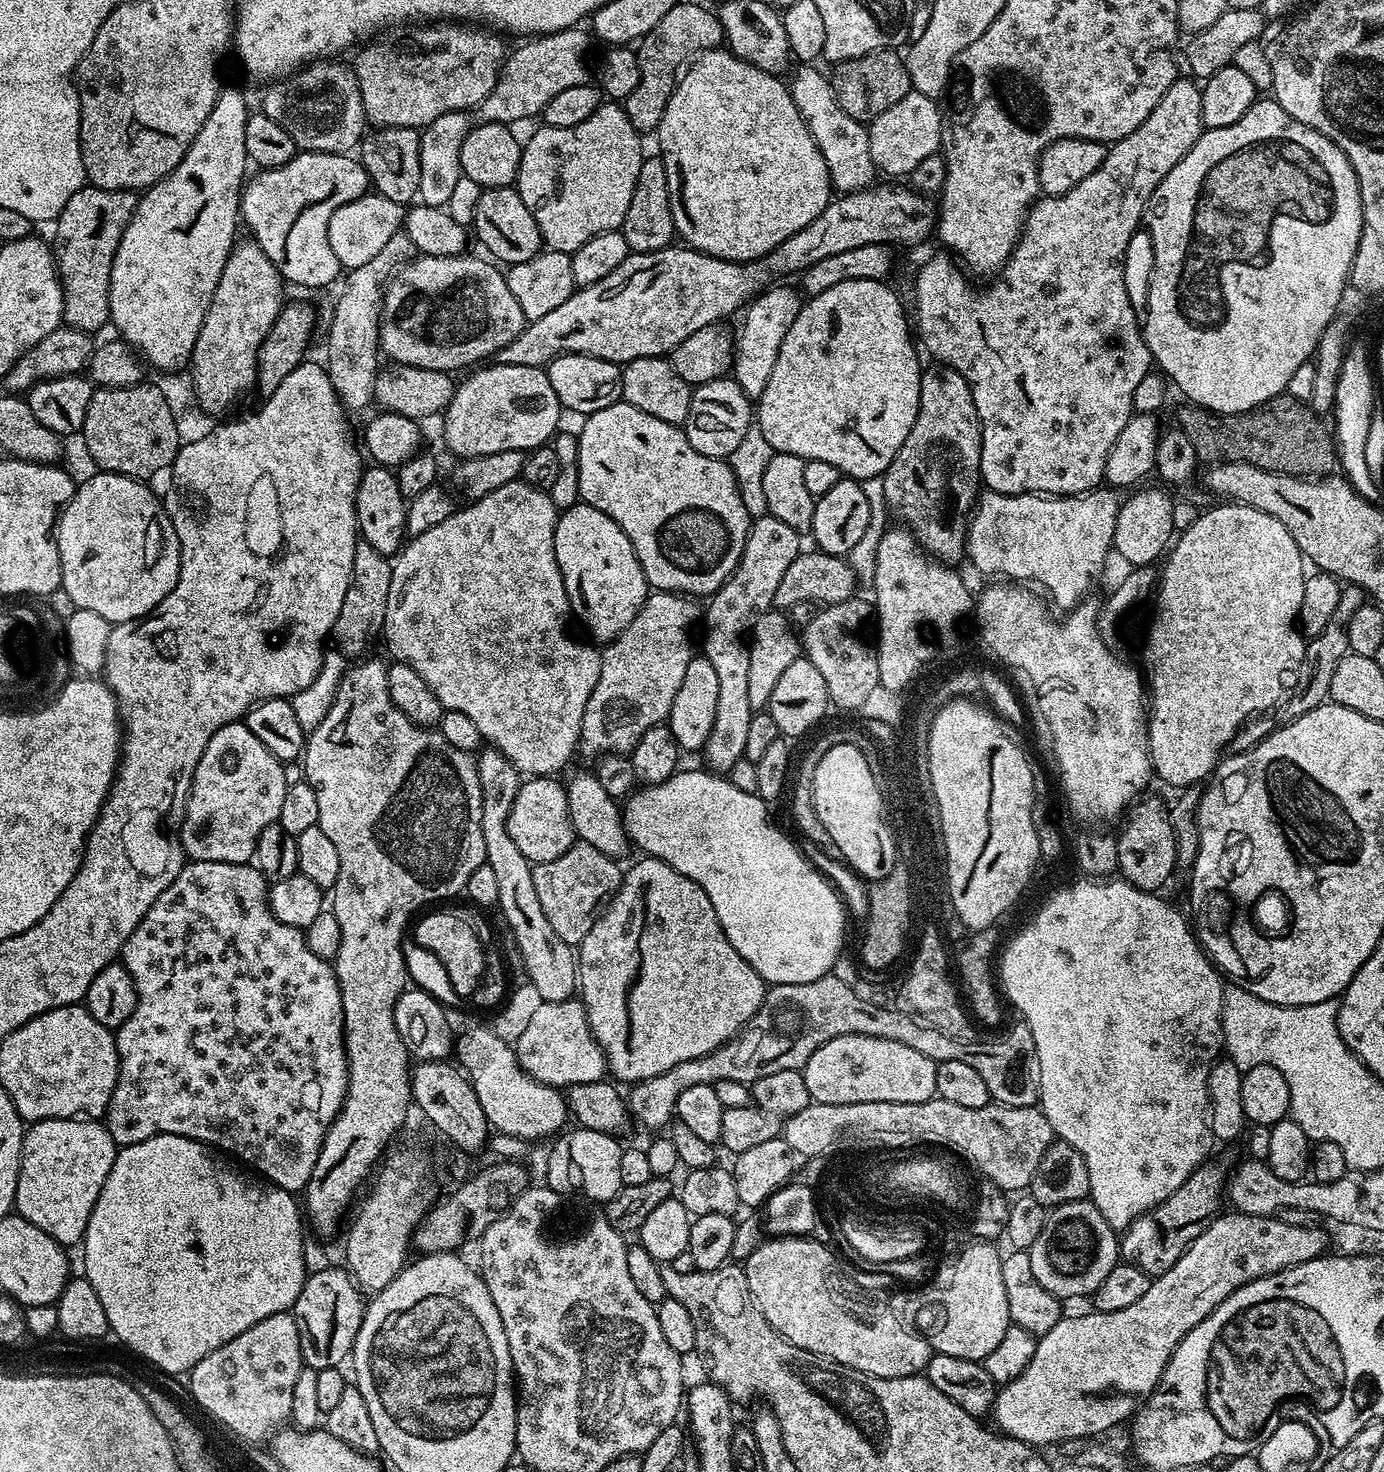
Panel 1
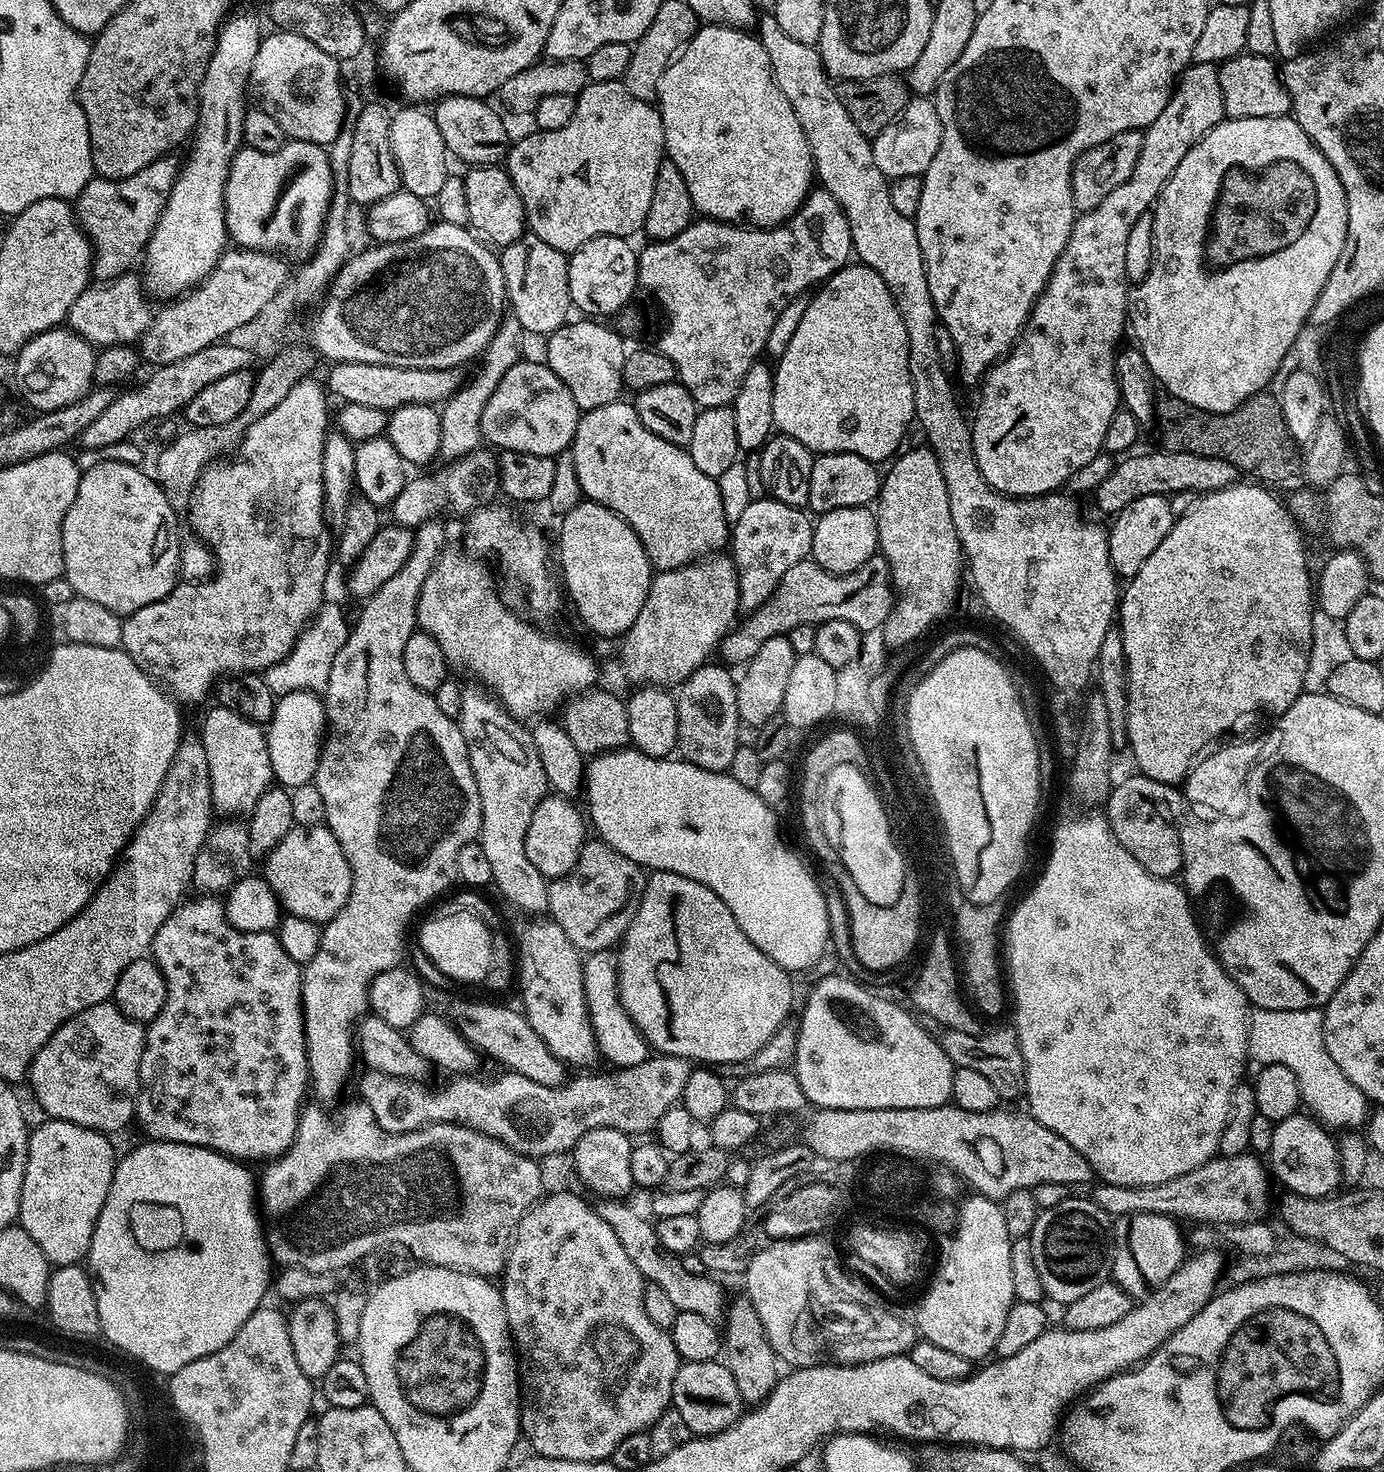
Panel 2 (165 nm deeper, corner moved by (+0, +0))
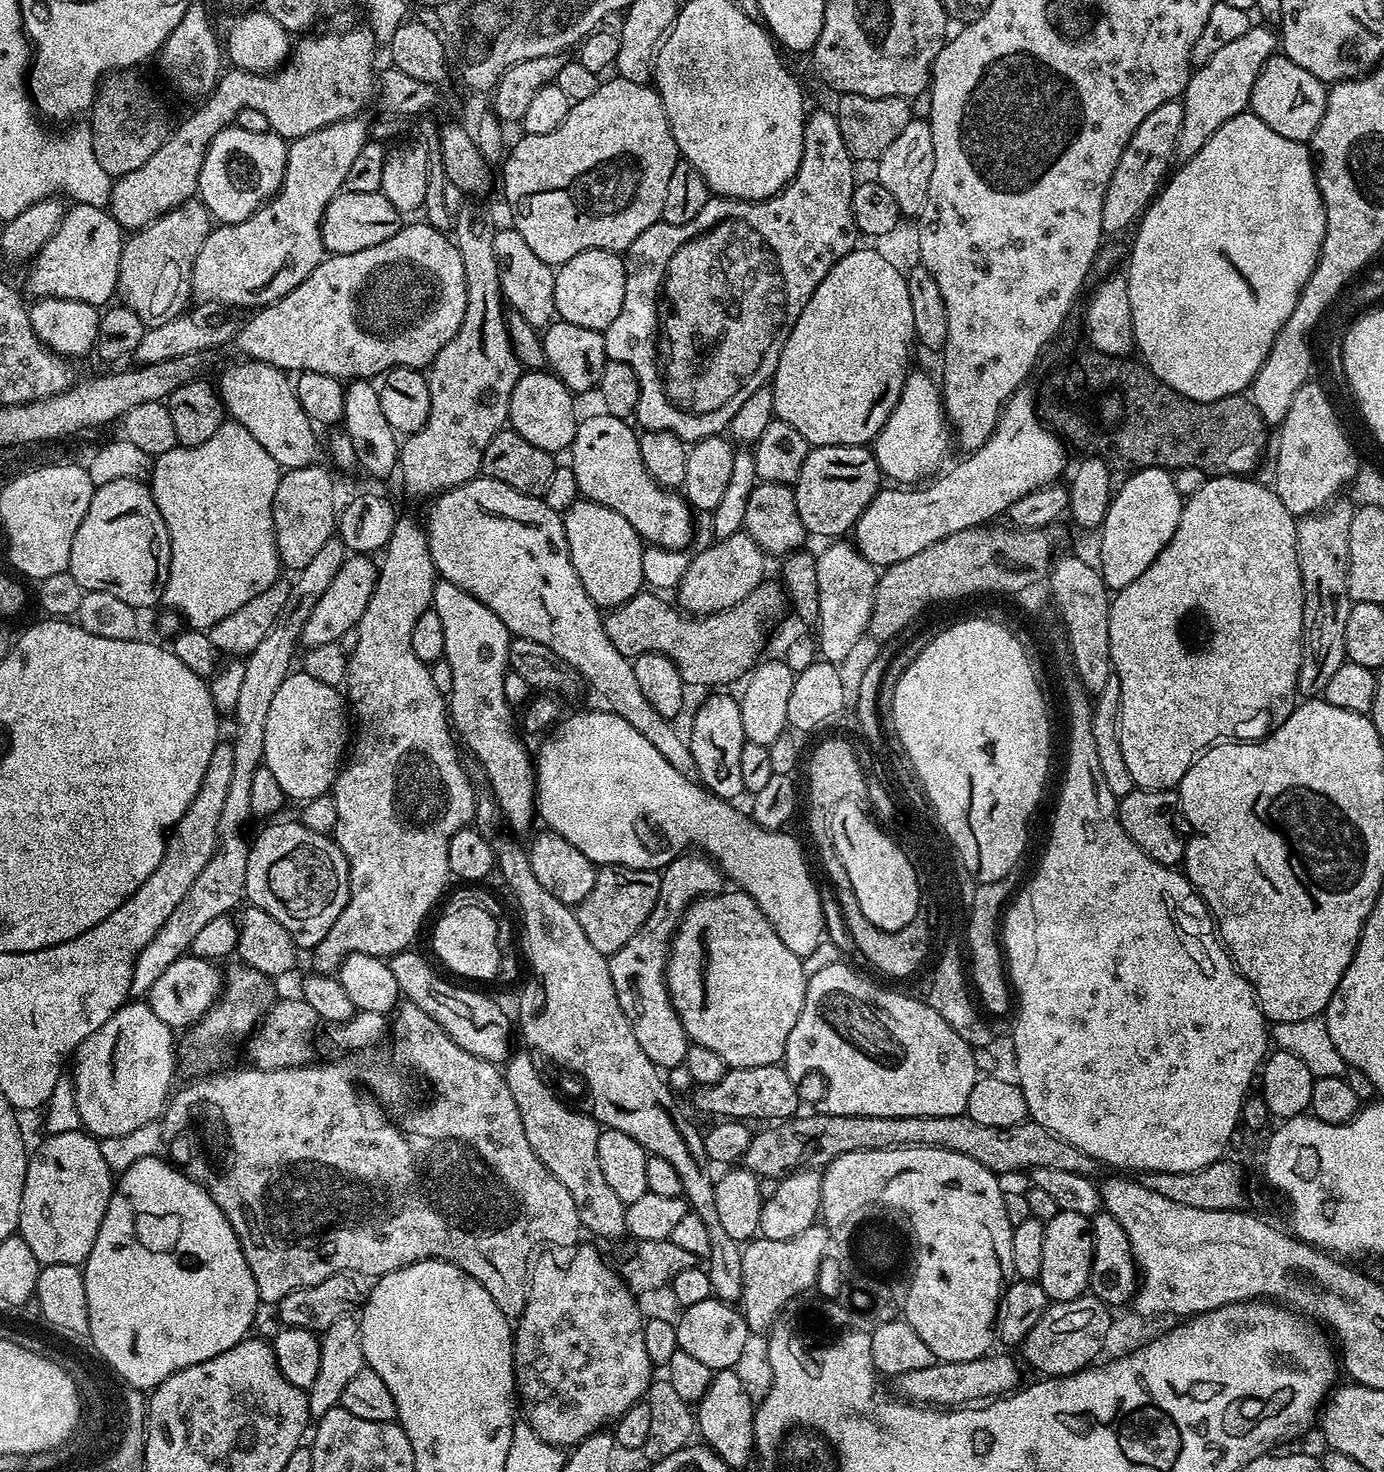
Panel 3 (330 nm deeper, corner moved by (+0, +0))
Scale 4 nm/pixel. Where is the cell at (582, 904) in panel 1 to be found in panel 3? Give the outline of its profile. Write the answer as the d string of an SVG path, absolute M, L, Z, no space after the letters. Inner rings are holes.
M620 864L603 865L596 873L594 890L586 894L581 904L575 905L578 926L586 938L590 938L590 946L594 950L611 954L616 952L650 918L660 897L660 878L655 871L646 868L623 868Z

